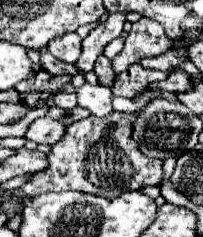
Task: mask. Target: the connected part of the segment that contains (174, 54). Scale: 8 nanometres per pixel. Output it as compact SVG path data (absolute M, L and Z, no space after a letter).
M169 48L169 50L165 50L163 54L159 54L159 56L155 56L155 58L143 58L139 64L141 64L143 68L153 68L153 70L169 72L171 68L179 66L179 64L185 62L185 60L187 60L187 50L185 50L185 48L181 48L181 50Z

